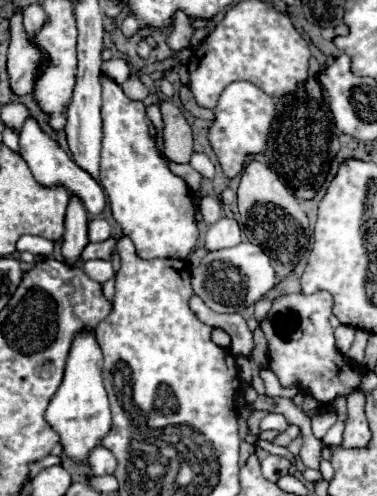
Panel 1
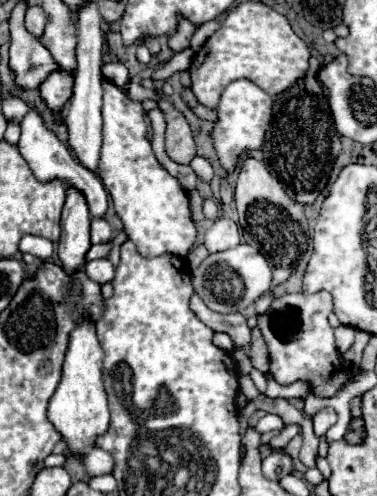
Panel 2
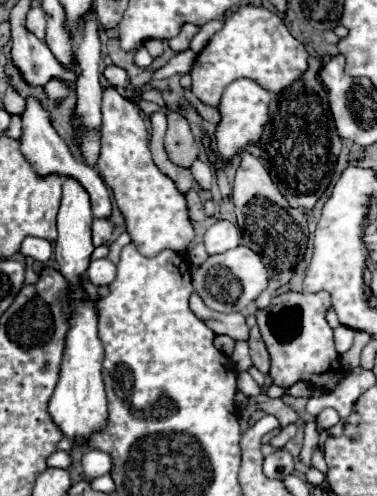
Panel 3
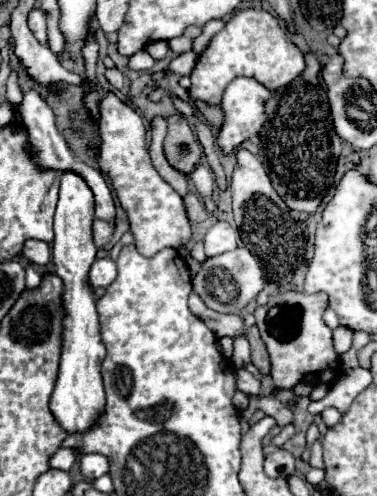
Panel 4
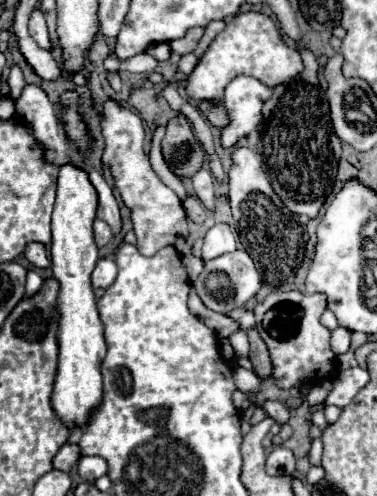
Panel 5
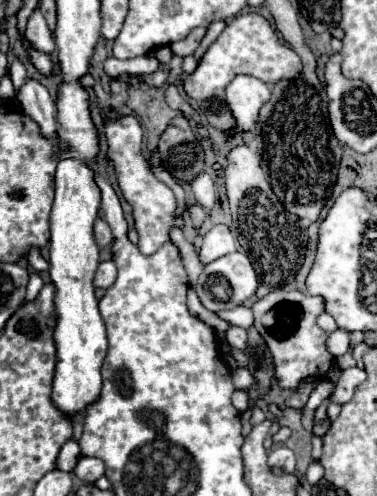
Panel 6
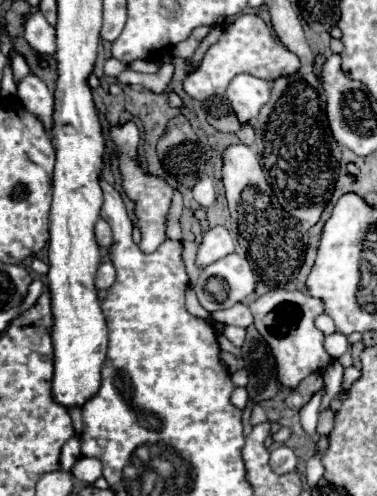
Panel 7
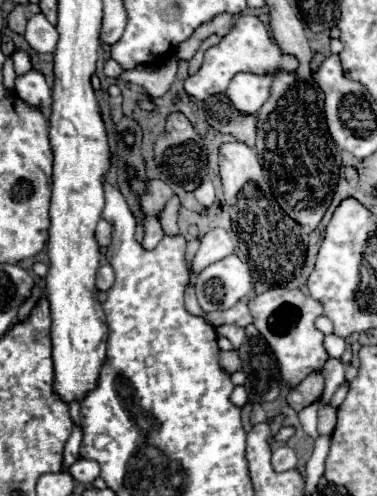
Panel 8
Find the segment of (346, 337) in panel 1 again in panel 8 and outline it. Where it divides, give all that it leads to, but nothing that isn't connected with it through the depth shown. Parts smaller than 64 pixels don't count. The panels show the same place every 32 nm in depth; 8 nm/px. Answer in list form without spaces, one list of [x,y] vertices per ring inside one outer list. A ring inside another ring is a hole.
[[[330,334],[324,338],[324,348],[326,352],[332,356],[332,358],[340,358],[346,350],[346,340],[342,336],[336,336],[336,334]]]

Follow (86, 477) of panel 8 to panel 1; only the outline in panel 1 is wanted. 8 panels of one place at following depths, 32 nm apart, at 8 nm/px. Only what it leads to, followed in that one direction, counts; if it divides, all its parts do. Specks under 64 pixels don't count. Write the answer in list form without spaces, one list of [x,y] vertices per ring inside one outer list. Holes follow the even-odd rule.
[[[96,446],[88,460],[88,466],[90,466],[92,476],[104,476],[104,474],[114,474],[118,460],[114,458],[114,454],[108,448]]]

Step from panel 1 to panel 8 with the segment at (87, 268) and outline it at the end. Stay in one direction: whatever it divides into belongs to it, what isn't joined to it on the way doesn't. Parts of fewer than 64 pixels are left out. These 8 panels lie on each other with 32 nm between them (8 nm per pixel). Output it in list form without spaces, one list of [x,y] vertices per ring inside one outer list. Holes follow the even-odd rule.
[[[110,264],[100,266],[98,274],[96,274],[96,288],[98,290],[108,290],[114,284],[114,268]]]

